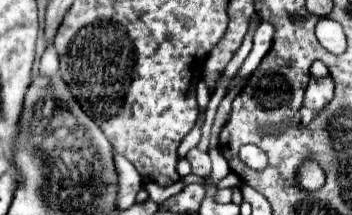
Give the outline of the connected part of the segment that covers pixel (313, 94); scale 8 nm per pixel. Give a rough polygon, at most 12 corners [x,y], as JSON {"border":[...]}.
{"border":[[310,76],[296,120],[308,124],[332,100],[334,80]]}

